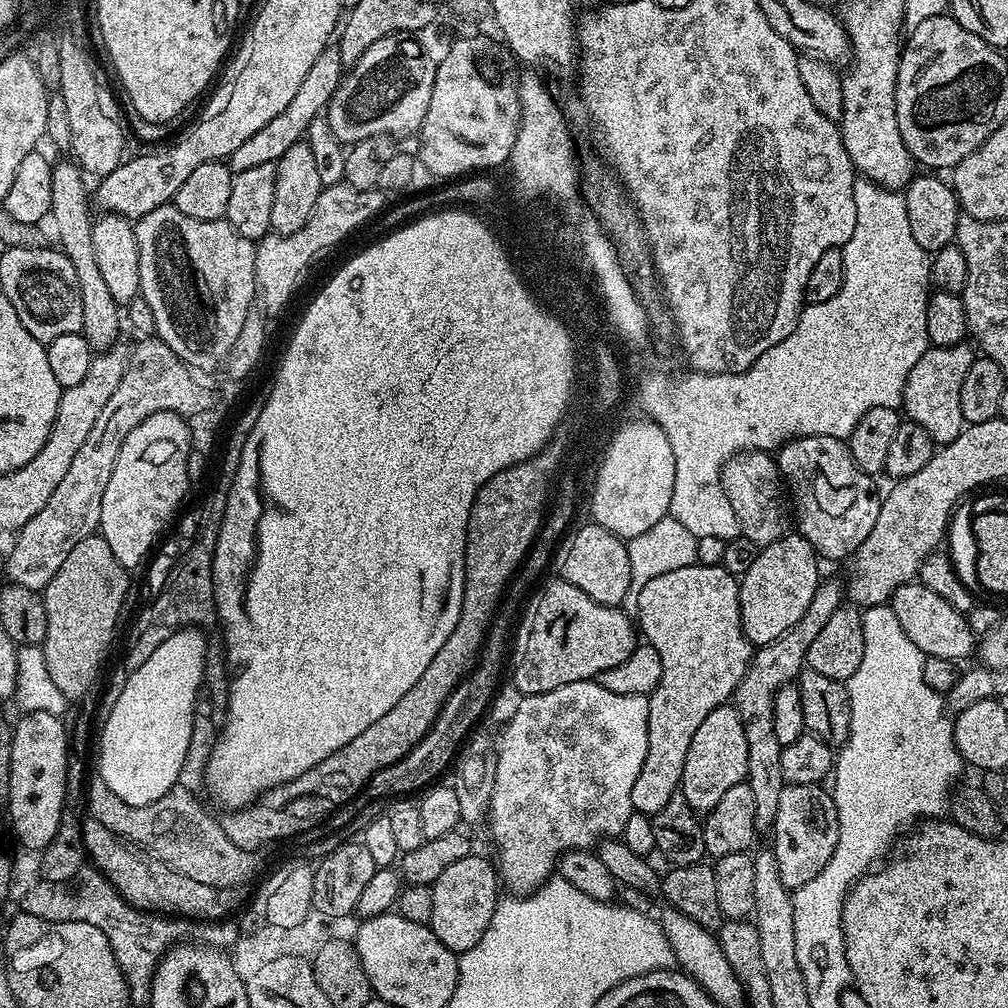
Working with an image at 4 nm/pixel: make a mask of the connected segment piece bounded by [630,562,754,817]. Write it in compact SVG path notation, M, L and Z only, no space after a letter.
M695 562L651 579L638 594L634 616L643 639L652 644L662 662L661 681L648 696L646 762L642 762L642 770L638 770L638 779L634 781L634 790L630 790L633 809L643 816L653 817L678 792L682 766L686 766L686 754L690 750L690 738L694 738L698 726L702 726L710 710L731 701L732 693L738 682L742 682L748 663L752 661L754 648L744 637L740 625L740 586L737 577L731 576L718 564Z

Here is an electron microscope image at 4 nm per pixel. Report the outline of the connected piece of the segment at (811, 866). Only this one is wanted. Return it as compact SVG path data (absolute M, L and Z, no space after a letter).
M785 784L778 798L778 814L772 823L770 833L770 850L776 855L778 862L778 878L790 890L806 886L810 878L822 874L822 866L830 862L830 854L834 854L834 846L838 846L838 810L832 801L832 793L827 787L818 784Z

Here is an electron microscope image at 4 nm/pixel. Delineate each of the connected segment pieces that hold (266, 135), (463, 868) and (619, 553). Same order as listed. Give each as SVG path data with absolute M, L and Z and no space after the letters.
M339 47L324 48L322 54L314 58L314 66L310 66L302 86L298 86L298 94L294 94L294 98L290 101L290 106L286 106L286 110L282 110L278 118L270 118L270 122L266 122L266 126L262 126L258 134L246 138L246 142L242 142L238 150L234 150L234 154L230 157L233 173L250 170L254 166L263 166L265 162L275 164L282 158L282 154L286 154L286 150L290 150L290 146L301 143L308 135L310 122L314 122L314 118L318 118L327 109L345 75L346 69L340 57Z
M470 854L466 858L458 858L431 884L434 894L434 914L430 925L433 934L454 953L470 950L470 946L478 946L478 938L486 934L490 926L490 918L494 918L494 910L498 903L498 869L491 859Z
M587 522L576 533L563 541L554 552L555 575L576 586L594 602L609 606L620 606L630 590L630 554L628 545L621 537L615 536L601 524Z

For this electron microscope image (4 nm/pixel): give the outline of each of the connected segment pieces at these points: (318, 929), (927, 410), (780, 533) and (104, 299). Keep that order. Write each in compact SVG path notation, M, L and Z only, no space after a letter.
M313 911L298 926L259 926L253 932L245 931L240 939L230 949L230 959L234 970L247 982L262 970L274 958L310 958L327 940L335 940L340 937L352 938L356 935L358 920L355 915L343 916L342 918L330 918L323 916L321 912Z
M967 343L955 344L953 348L929 347L918 362L914 362L914 370L906 378L902 412L907 419L913 420L926 434L930 434L933 445L943 446L954 442L966 425L962 418L962 382L970 371L974 353L968 349Z
M764 450L741 452L731 456L720 472L726 498L734 506L734 514L738 514L740 519L742 535L758 546L782 538L790 528L790 512L789 509L788 512L784 509L786 492L782 487L780 469L777 461L768 456L771 455Z
M53 163L52 177L54 178L52 199L52 210L50 213L50 224L56 227L56 236L60 239L59 251L74 266L78 274L78 290L82 294L82 326L86 342L90 342L93 353L105 352L121 339L120 320L122 324L122 308L117 304L114 294L106 287L106 281L98 270L98 261L94 255L94 238L92 237L92 226L94 223L93 209L90 207L90 188L84 185L86 179L79 163L72 164Z

